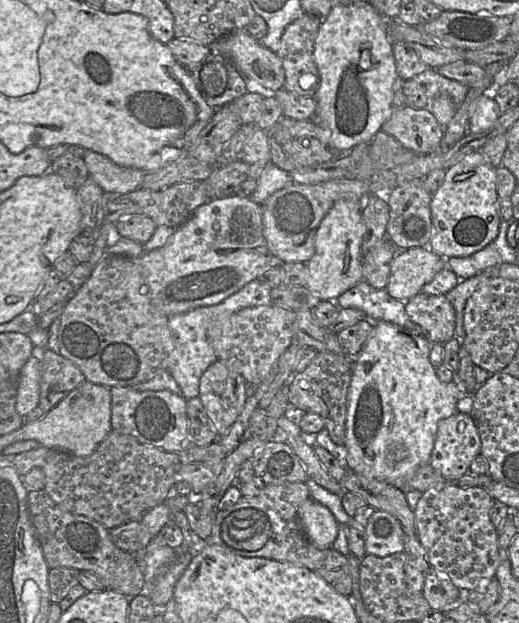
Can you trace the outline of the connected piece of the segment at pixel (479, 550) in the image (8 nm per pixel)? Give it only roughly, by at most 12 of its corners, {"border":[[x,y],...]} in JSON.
{"border":[[425,491],[414,510],[430,566],[459,589],[496,576],[494,499]]}

